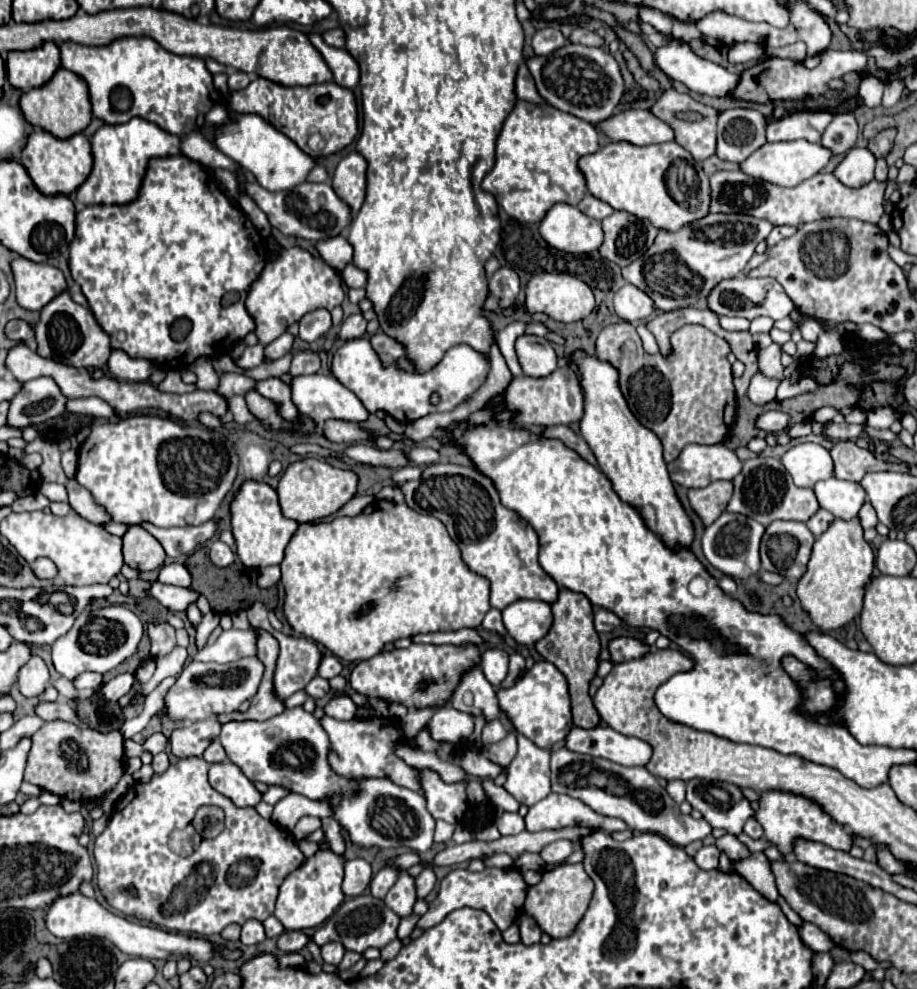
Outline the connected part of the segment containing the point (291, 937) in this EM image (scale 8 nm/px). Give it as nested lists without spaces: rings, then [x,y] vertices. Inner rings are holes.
[[[287,931],[287,933],[279,935],[277,949],[285,951],[285,953],[293,953],[293,951],[303,949],[305,943],[307,943],[307,935],[303,931]]]

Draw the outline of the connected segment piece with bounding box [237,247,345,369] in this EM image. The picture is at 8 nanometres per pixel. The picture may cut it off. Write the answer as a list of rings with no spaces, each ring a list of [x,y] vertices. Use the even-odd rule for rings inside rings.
[[[291,247],[281,249],[277,259],[267,261],[261,275],[251,283],[249,295],[247,295],[247,311],[255,319],[255,331],[257,345],[245,347],[241,359],[237,361],[239,367],[253,369],[263,363],[263,349],[282,333],[287,331],[289,325],[297,323],[305,313],[315,311],[319,307],[325,307],[327,311],[333,311],[333,307],[341,305],[345,299],[345,291],[341,287],[339,273],[329,267],[321,257],[313,257],[307,249]]]

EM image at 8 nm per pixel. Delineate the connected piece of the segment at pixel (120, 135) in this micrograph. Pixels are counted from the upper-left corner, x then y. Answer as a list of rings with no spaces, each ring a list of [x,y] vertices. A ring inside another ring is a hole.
[[[133,117],[121,125],[103,125],[95,131],[91,139],[93,149],[93,169],[89,177],[79,185],[75,197],[83,205],[99,205],[99,203],[113,203],[125,205],[137,199],[145,169],[149,159],[153,157],[169,157],[181,153],[181,139],[149,123],[141,117]]]

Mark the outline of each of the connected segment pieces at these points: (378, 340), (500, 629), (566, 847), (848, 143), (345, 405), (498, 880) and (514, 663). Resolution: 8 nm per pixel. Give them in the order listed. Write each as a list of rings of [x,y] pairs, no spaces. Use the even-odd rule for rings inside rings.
[[[383,331],[371,335],[369,343],[371,343],[371,347],[375,349],[375,353],[379,355],[383,367],[389,367],[389,365],[395,363],[399,357],[405,355],[405,349],[403,349],[395,339],[389,339]]]
[[[491,609],[491,611],[485,615],[485,619],[483,619],[483,629],[487,629],[487,631],[497,631],[497,633],[505,635],[505,627],[503,627],[503,623],[501,623],[501,611],[499,611],[499,609]]]
[[[559,839],[559,841],[553,841],[553,843],[545,845],[539,851],[539,855],[549,865],[549,863],[561,863],[561,861],[565,861],[571,855],[571,851],[573,851],[573,843],[569,843],[567,839]]]
[[[843,113],[833,117],[819,143],[825,149],[829,149],[833,157],[837,157],[845,155],[855,145],[855,141],[857,141],[857,121],[851,113]]]
[[[299,375],[291,379],[291,401],[299,409],[299,413],[311,417],[317,425],[323,425],[327,419],[345,419],[345,421],[355,421],[361,423],[367,419],[367,409],[363,403],[349,391],[345,385],[341,385],[333,375]]]
[[[487,867],[481,873],[473,873],[473,871],[467,871],[467,869],[453,869],[441,881],[437,897],[429,903],[427,913],[419,917],[417,927],[429,929],[433,925],[441,923],[445,919],[445,915],[449,915],[453,909],[473,907],[473,909],[487,911],[489,917],[493,919],[493,923],[499,927],[499,931],[505,931],[521,915],[523,901],[525,901],[525,891],[527,891],[527,883],[523,881],[523,877],[519,875],[517,869],[511,869],[509,873],[505,873],[503,869],[495,869],[495,867]]]
[[[511,653],[509,675],[507,675],[507,679],[503,681],[503,685],[501,685],[501,687],[511,687],[511,685],[521,677],[523,669],[525,669],[525,659],[523,659],[523,655],[519,655],[519,653]]]

